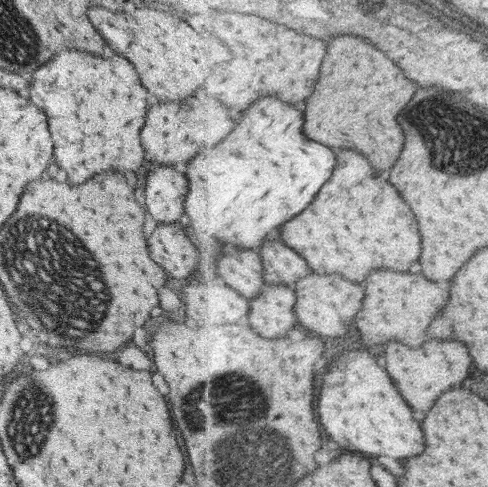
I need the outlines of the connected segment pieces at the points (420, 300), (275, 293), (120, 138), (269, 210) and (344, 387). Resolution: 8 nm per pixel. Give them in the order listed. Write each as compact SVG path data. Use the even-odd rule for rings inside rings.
M382 272L372 273L368 276L366 286L366 298L364 298L364 308L355 318L355 326L360 331L362 345L367 347L378 344L380 340L384 342L400 341L408 342L410 346L422 346L426 342L426 334L436 320L436 316L442 312L442 308L450 300L450 290L444 288L438 282L428 280L426 276L416 276L416 274L402 274L402 272Z
M269 284L264 287L262 294L251 301L251 321L263 338L284 339L300 324L297 317L297 289L288 284Z
M60 50L48 66L40 66L32 74L30 100L48 116L56 162L68 174L72 186L84 184L88 178L108 170L140 170L144 162L140 130L146 120L148 98L128 60Z
M270 96L262 98L248 112L244 112L244 122L236 128L234 134L230 134L214 150L212 148L202 150L188 164L188 170L184 170L187 179L190 180L189 191L185 198L188 214L186 223L194 222L194 229L198 228L198 224L206 224L200 230L206 232L214 230L216 234L213 250L226 246L261 250L265 242L281 234L287 222L296 218L306 208L310 208L320 190L334 176L338 162L336 152L320 142L310 140L304 134L304 124L306 124L304 112L298 110L296 106Z
M346 348L346 354L336 356L336 368L326 364L324 390L320 394L320 416L330 436L350 452L366 452L374 456L392 456L402 462L420 456L426 450L426 436L420 422L414 418L412 406L394 384L391 371L378 364L370 350Z

